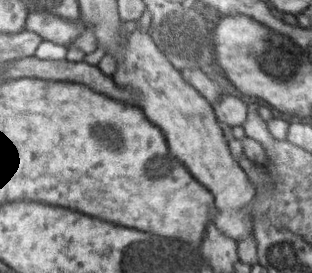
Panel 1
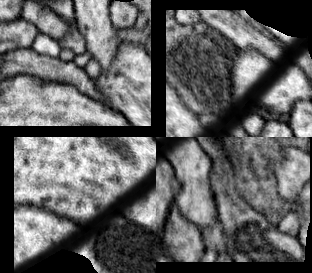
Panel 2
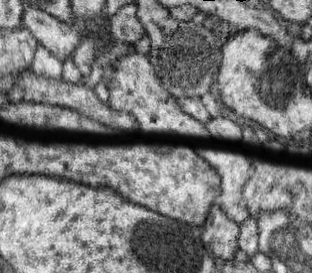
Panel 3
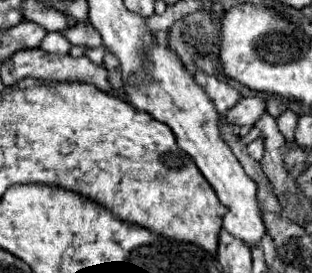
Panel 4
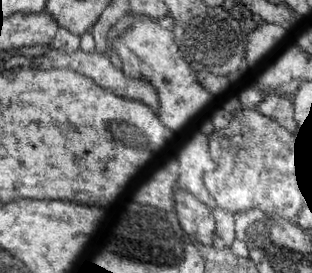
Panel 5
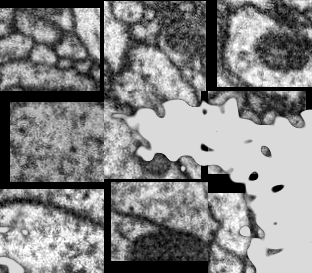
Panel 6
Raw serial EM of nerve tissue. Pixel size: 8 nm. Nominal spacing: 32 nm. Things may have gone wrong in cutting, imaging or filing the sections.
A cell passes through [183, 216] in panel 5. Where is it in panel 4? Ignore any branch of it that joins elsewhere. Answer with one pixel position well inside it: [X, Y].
[236, 260]

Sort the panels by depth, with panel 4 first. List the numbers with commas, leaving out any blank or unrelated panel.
4, 6, 2, 1, 3, 5

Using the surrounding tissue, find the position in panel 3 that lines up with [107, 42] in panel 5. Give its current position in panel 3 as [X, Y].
[93, 73]

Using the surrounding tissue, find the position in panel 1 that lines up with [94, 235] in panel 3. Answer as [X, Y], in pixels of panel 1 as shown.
[88, 257]

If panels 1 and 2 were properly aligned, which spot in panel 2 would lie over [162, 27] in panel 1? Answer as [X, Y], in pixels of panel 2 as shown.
[173, 57]

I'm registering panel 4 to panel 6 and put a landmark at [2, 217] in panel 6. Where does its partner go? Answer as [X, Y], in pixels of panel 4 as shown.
[9, 203]

